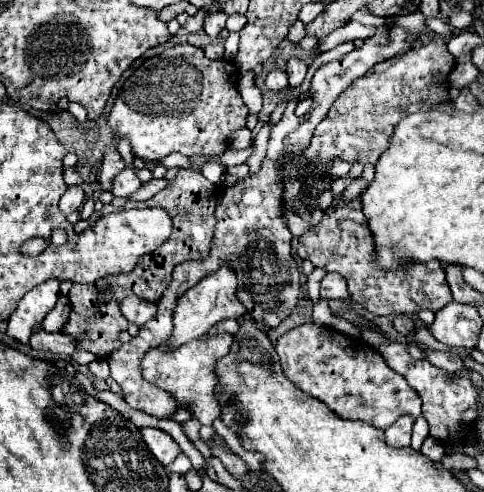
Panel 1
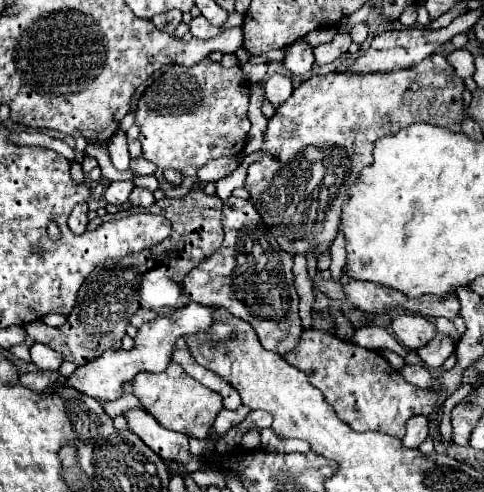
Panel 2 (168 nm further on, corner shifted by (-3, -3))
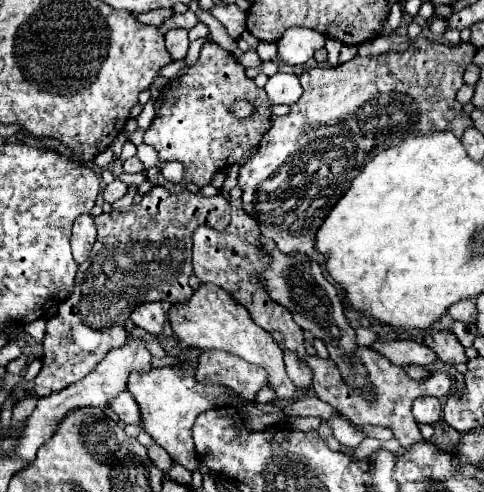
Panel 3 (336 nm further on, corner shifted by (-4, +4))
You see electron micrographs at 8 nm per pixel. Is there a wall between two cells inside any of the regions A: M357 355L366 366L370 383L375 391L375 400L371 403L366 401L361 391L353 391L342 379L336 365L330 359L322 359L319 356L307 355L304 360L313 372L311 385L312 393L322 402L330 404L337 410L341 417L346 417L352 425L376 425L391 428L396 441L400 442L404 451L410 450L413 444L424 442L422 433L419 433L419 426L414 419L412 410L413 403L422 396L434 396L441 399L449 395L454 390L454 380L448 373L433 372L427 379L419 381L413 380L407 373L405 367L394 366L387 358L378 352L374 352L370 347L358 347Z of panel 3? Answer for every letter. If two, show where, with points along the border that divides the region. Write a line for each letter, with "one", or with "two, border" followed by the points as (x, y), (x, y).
A: one

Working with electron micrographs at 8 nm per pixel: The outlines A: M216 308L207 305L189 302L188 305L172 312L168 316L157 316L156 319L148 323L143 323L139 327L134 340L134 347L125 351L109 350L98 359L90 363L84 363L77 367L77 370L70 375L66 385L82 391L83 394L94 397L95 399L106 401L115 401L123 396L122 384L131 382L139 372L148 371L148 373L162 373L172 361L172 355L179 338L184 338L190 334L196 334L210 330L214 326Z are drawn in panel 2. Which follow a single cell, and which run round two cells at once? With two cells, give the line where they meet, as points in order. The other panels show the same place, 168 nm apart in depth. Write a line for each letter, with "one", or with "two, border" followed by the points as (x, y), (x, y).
A: one

